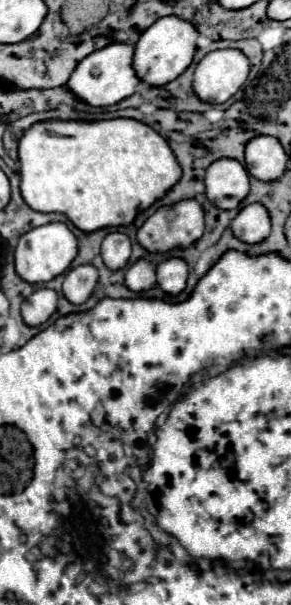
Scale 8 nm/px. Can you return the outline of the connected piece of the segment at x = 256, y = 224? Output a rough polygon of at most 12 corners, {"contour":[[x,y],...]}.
{"contour":[[243,207],[231,221],[237,239],[249,245],[265,241],[271,231],[267,209]]}

